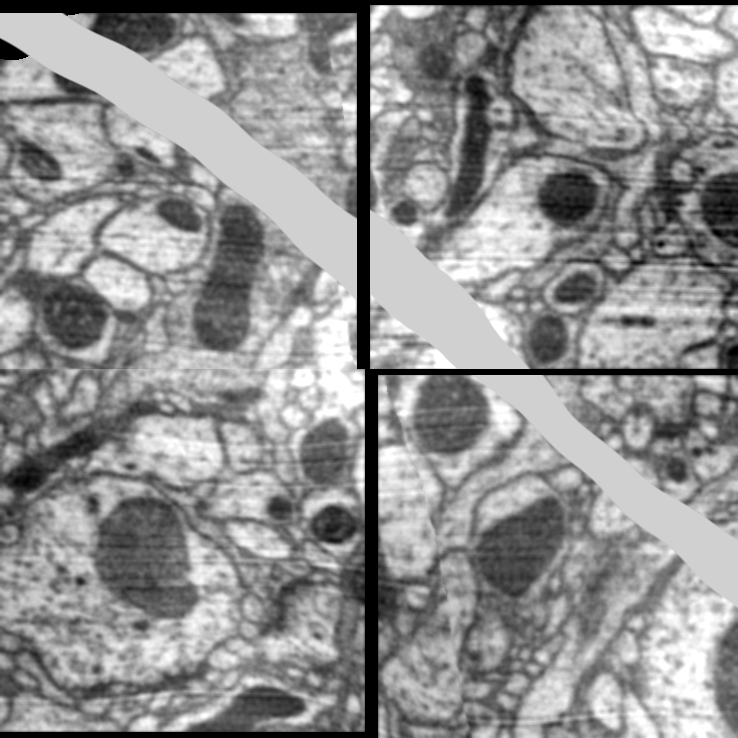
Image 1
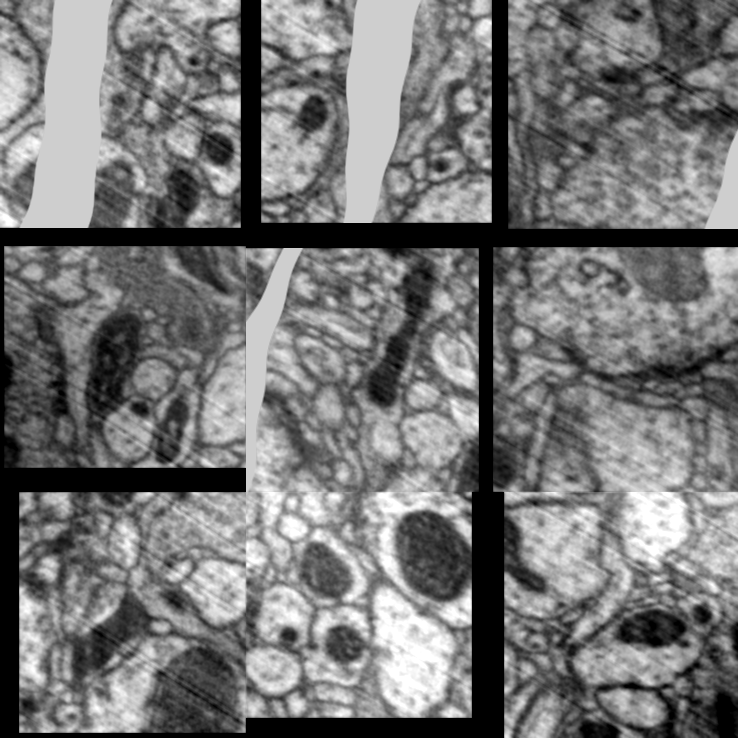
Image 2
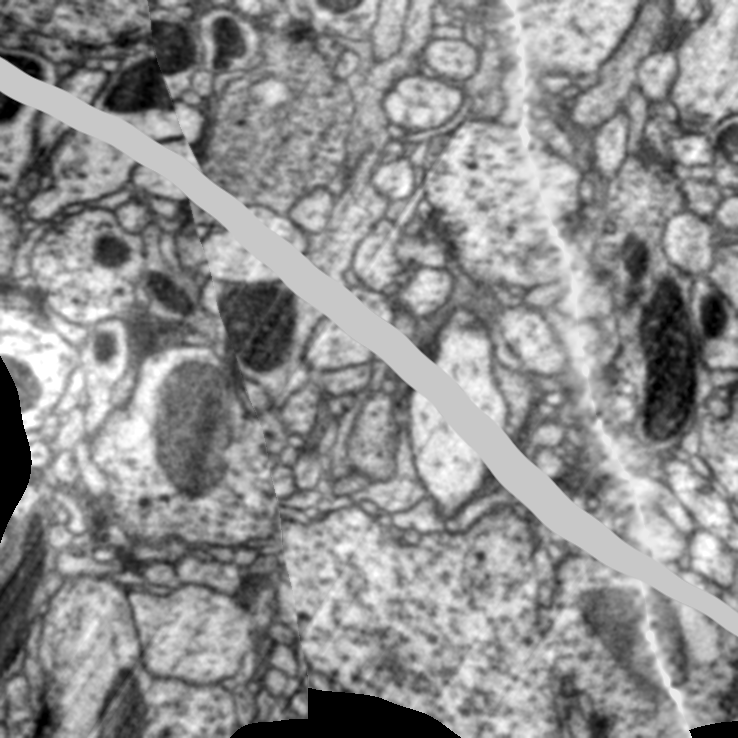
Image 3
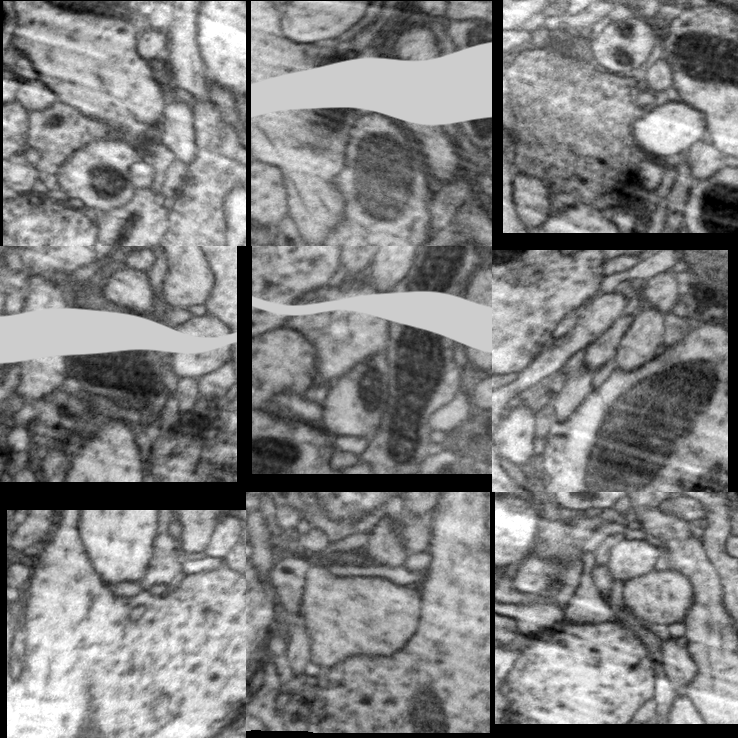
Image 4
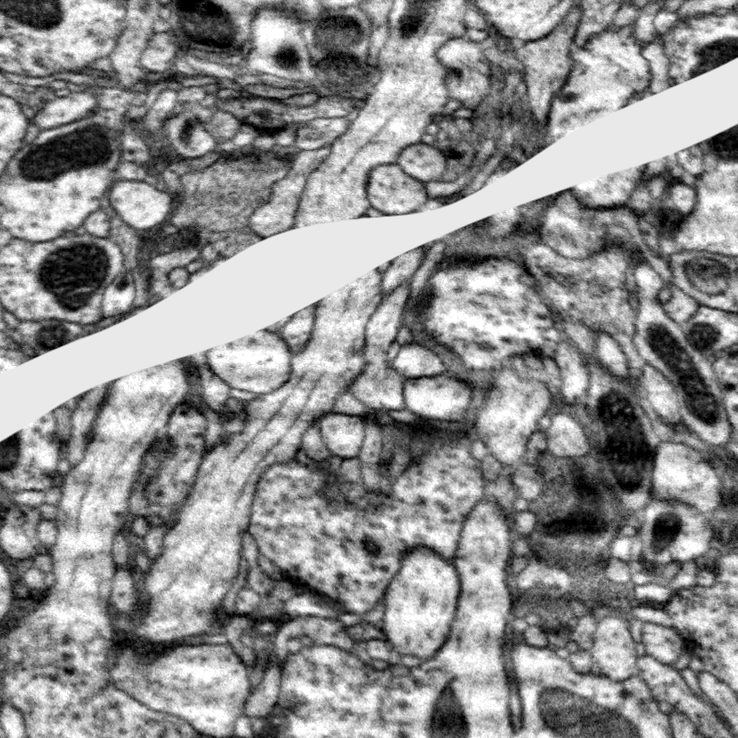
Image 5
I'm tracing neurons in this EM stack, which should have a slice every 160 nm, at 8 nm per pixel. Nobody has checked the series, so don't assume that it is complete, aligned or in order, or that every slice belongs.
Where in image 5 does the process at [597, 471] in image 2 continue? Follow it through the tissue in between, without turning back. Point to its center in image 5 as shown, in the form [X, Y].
[207, 684]

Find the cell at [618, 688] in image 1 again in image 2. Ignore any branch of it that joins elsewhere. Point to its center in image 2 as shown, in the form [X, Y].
[454, 364]

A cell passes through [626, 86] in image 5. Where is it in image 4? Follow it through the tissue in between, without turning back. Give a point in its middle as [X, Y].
[241, 52]

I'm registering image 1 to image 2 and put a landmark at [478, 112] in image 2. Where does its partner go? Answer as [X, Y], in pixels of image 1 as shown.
[697, 192]

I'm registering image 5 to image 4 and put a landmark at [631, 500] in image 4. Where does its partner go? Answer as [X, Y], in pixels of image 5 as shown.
[422, 100]

